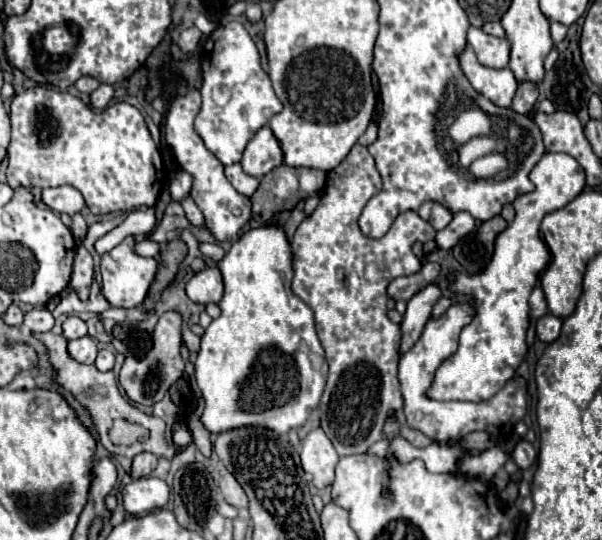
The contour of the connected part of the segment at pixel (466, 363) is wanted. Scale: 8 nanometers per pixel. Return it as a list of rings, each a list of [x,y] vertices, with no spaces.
[[[545,154],[535,168],[531,170],[531,182],[535,184],[535,190],[529,194],[519,196],[513,202],[515,208],[515,220],[497,236],[495,240],[495,252],[491,256],[491,262],[485,266],[479,274],[467,274],[467,272],[449,272],[449,290],[461,296],[471,298],[471,306],[475,308],[473,320],[463,326],[461,330],[461,342],[455,354],[451,354],[447,360],[441,362],[441,366],[435,372],[433,384],[427,390],[427,398],[433,400],[469,400],[469,402],[481,402],[489,400],[493,394],[497,394],[517,372],[519,364],[525,360],[529,348],[527,348],[527,328],[531,324],[529,320],[529,296],[533,286],[537,284],[539,276],[549,264],[549,250],[545,242],[539,236],[539,224],[545,214],[561,210],[567,206],[585,186],[585,172],[579,166],[579,162],[569,154]]]

